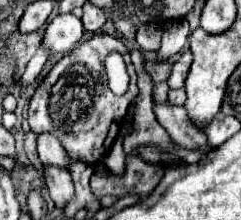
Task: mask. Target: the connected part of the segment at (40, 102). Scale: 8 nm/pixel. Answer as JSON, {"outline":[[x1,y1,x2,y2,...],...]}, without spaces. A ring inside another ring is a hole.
{"outline":[[97,33,89,41,77,45,69,55,65,55,39,83,29,103,27,121,35,135,53,133,61,141,61,145,71,153,69,157,83,163,97,163,109,153,111,145,121,133,121,123,127,115,127,107,137,97,137,93,139,93,137,73,131,63,129,49,117,37],[113,51,123,55,131,79,125,95,115,95,107,85,105,57]]}

